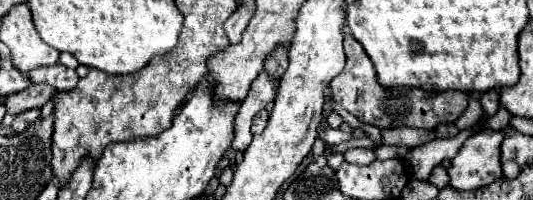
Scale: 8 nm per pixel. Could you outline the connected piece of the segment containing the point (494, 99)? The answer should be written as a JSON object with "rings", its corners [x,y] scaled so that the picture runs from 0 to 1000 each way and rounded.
{"rings":[[[925,445],[925,455],[914,455],[902,475],[899,495],[906,555],[914,555],[914,575],[929,575],[932,545],[936,545],[936,465]]]}

